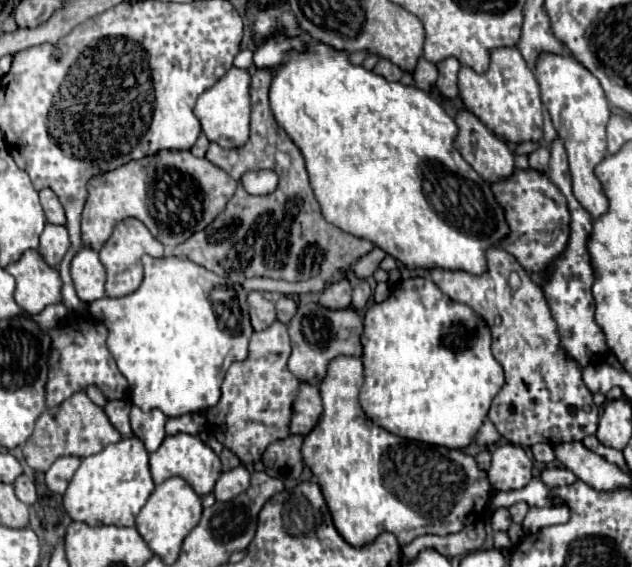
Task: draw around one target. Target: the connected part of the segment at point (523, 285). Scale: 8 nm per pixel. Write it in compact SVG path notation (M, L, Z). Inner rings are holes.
M488 249L488 271L484 275L470 275L464 271L444 271L444 269L432 269L432 281L446 293L450 299L458 303L466 303L474 313L482 315L486 325L492 333L492 353L496 361L504 367L506 383L500 389L500 393L492 399L492 415L488 411L488 419L498 429L498 433L522 447L532 447L536 443L550 443L552 447L558 443L572 443L584 439L588 433L596 433L598 429L598 407L592 401L592 391L586 387L582 379L582 367L574 363L574 359L566 359L566 351L558 347L558 325L554 323L554 317L550 315L550 307L546 303L546 297L542 295L542 287L536 285L530 275L522 269L522 265L506 251L502 249ZM518 273L520 285L514 289L510 287L510 275Z

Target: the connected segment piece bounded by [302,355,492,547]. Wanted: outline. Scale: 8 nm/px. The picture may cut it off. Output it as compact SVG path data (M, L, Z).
M342 355L330 361L328 373L320 383L324 413L312 433L304 437L302 445L304 463L310 465L312 473L316 475L340 535L348 543L354 543L354 547L362 547L362 543L370 543L370 539L376 539L378 535L382 535L382 531L390 531L404 547L418 535L450 535L462 531L462 527L466 527L468 523L468 517L480 515L490 501L492 485L486 479L486 473L478 467L472 455L466 455L458 449L402 439L374 425L358 403L362 383L364 371L358 357Z

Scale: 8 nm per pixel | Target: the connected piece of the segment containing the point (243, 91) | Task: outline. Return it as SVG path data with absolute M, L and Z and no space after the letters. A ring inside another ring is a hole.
M232 67L212 89L204 91L194 107L202 133L220 147L242 147L250 135L250 73Z

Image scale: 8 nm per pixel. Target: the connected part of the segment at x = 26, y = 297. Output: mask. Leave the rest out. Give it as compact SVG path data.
M26 251L6 271L16 279L16 303L28 313L40 313L44 307L62 301L62 279L48 267L38 251Z

